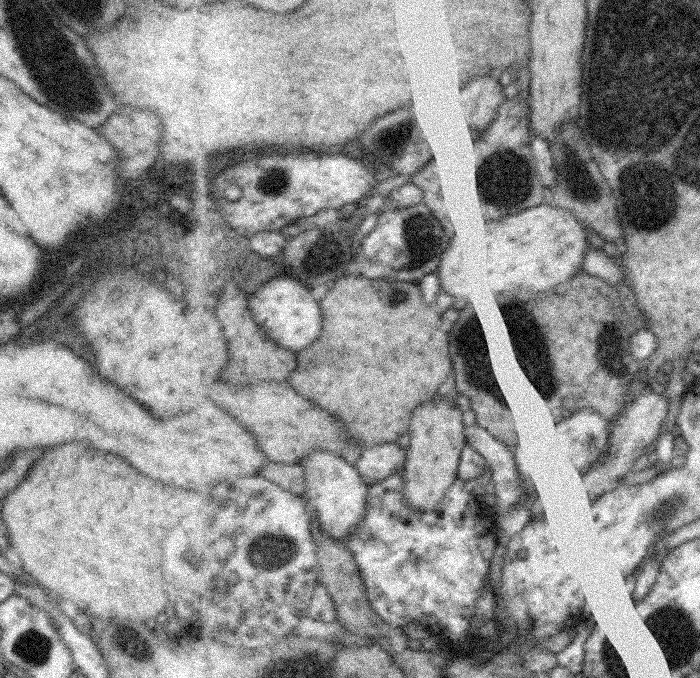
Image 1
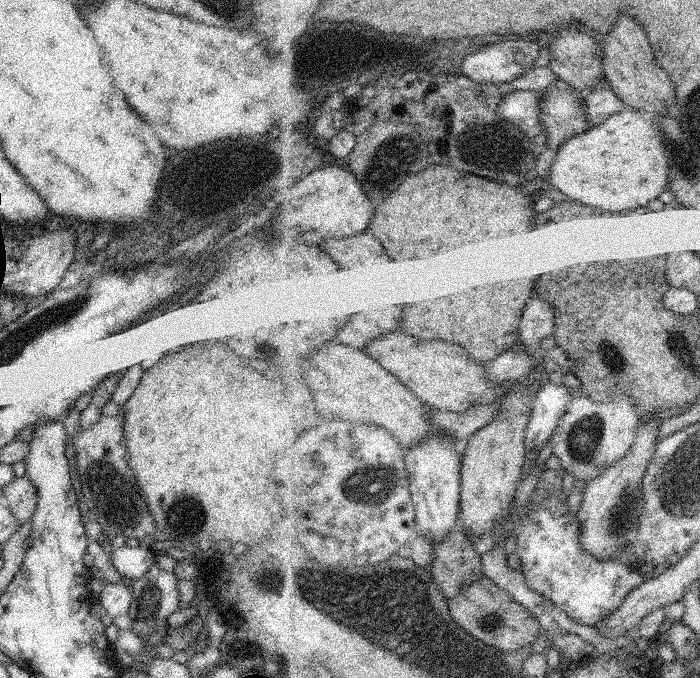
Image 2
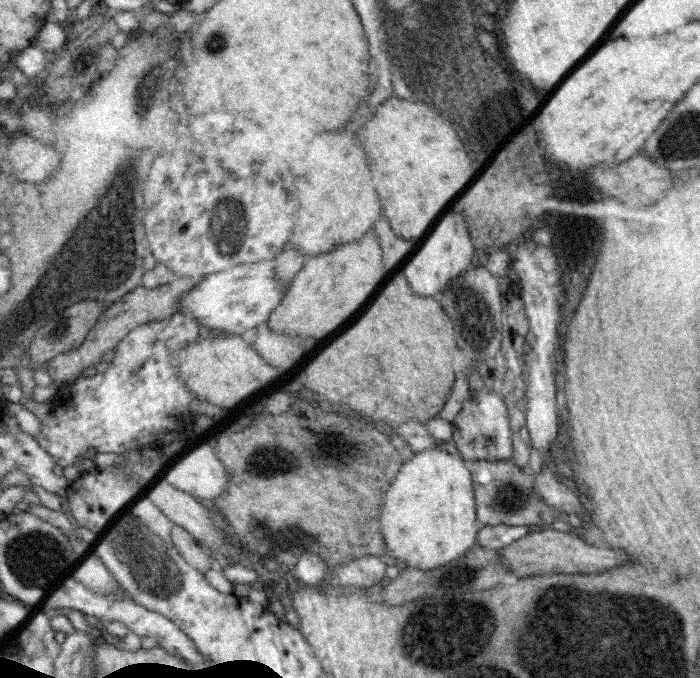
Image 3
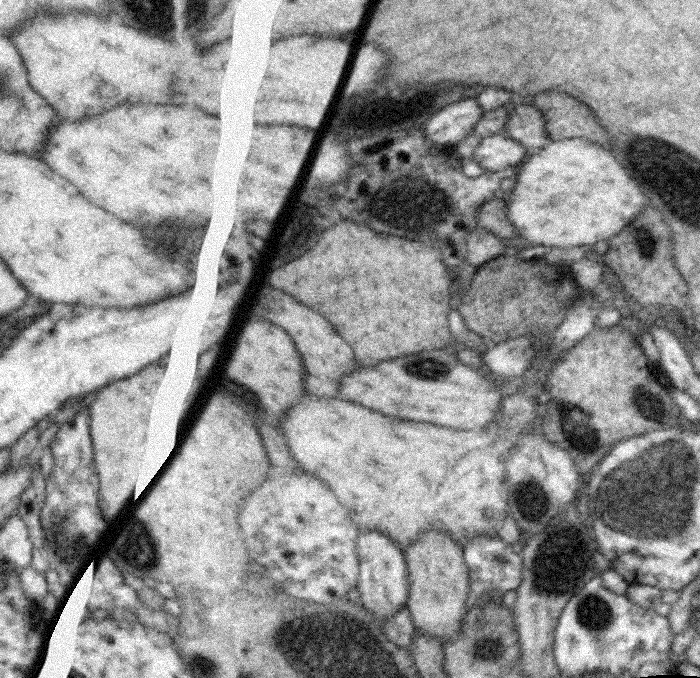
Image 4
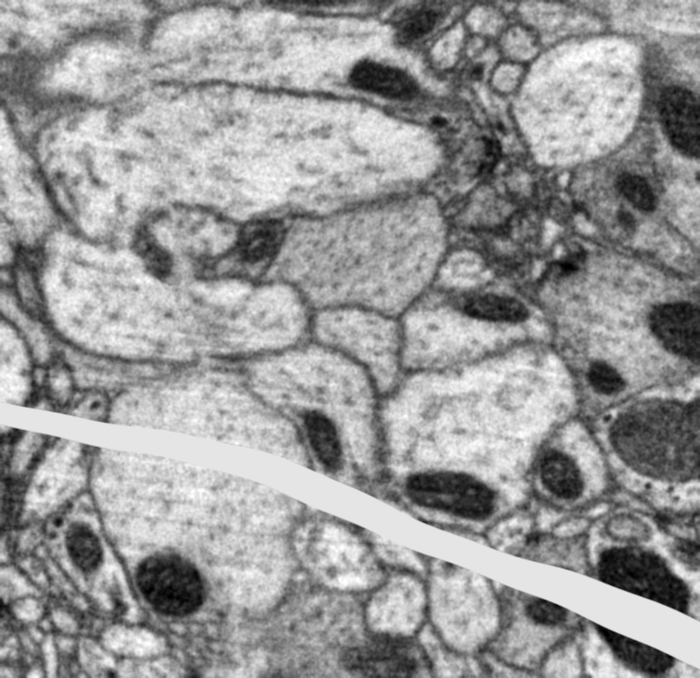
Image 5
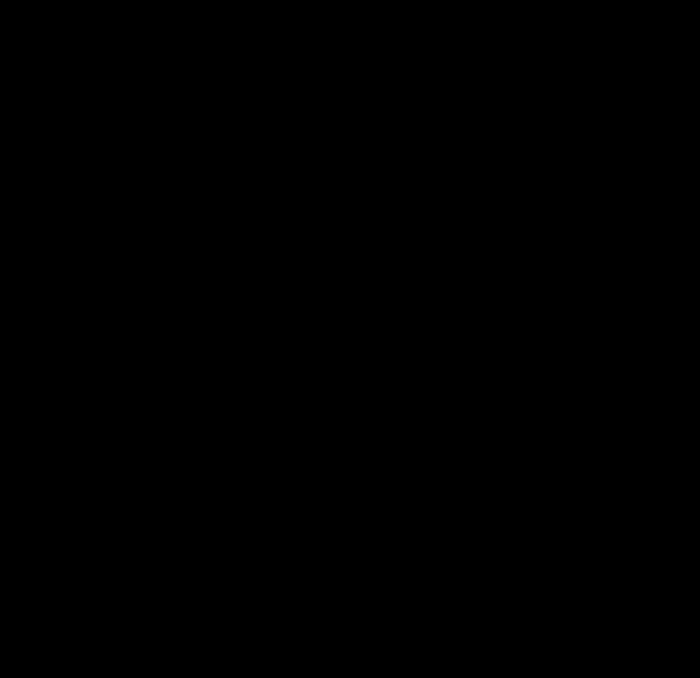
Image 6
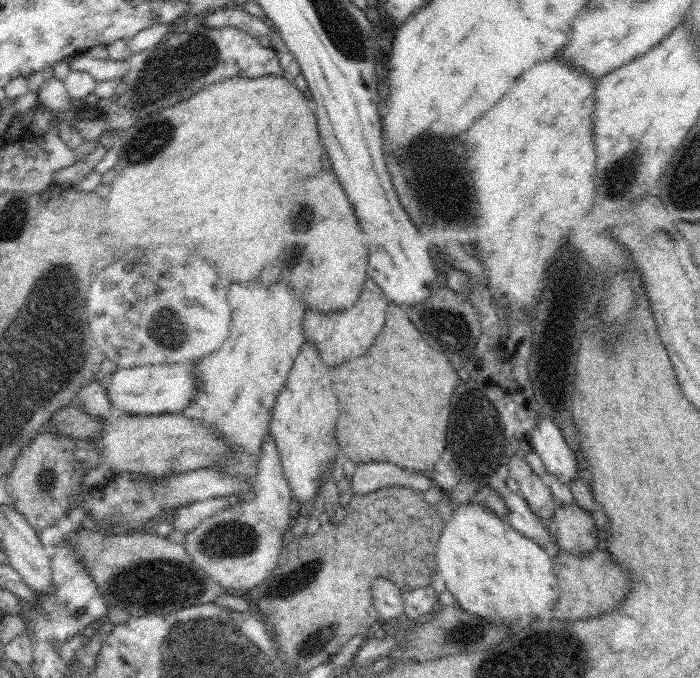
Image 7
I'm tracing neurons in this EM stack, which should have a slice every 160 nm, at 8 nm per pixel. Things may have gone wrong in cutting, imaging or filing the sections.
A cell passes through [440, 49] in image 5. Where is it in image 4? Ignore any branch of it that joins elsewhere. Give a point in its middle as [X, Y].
[461, 120]

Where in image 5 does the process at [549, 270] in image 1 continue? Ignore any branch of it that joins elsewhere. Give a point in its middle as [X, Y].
[575, 101]

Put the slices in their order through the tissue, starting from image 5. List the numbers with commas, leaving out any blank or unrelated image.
5, 4, 7, 2, 3, 1

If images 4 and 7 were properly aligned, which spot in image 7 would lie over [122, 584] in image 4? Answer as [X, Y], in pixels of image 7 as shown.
[107, 149]

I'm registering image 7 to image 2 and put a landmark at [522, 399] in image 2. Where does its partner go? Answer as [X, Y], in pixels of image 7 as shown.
[288, 466]

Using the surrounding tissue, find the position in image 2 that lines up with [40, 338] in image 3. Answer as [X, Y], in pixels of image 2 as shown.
[478, 636]

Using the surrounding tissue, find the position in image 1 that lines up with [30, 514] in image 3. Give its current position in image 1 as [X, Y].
[591, 665]

